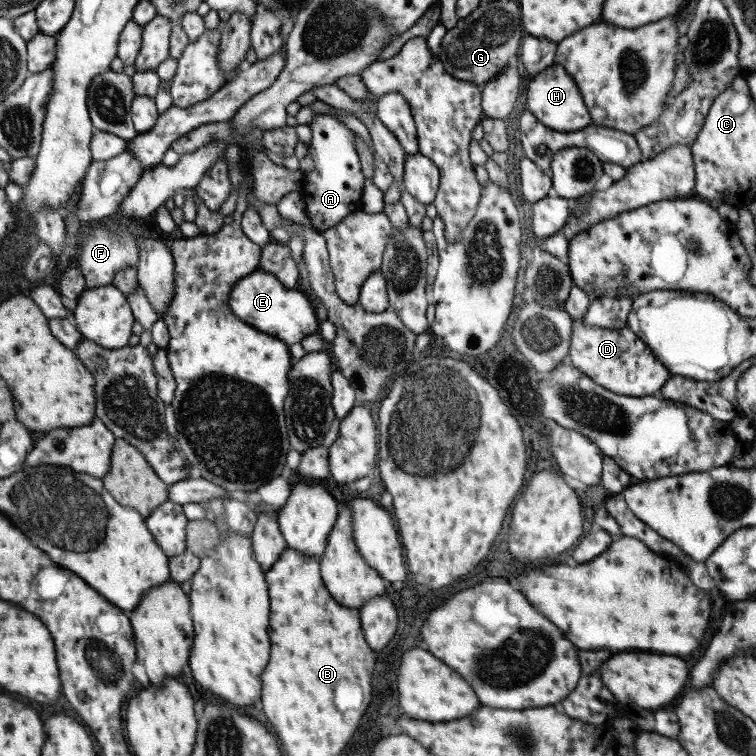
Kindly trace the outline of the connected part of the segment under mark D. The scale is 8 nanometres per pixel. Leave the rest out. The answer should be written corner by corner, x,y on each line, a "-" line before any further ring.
574,321
568,357
572,365
591,377
595,384
623,396
657,395
670,372
655,358
647,345
629,327
599,328

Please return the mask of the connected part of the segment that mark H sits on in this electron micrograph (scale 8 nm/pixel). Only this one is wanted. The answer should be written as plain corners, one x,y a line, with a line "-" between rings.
557,63
544,68
531,77
525,90
527,110
547,128
555,132
570,133
592,124
587,107
579,94
575,81

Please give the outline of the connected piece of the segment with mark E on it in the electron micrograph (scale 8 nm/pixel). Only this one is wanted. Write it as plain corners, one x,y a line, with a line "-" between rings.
257,266
253,272
239,278
231,287
227,308
255,330
271,334
289,345
299,343
304,336
318,332
319,321
315,316
315,308
307,297
305,293
285,288
275,276

